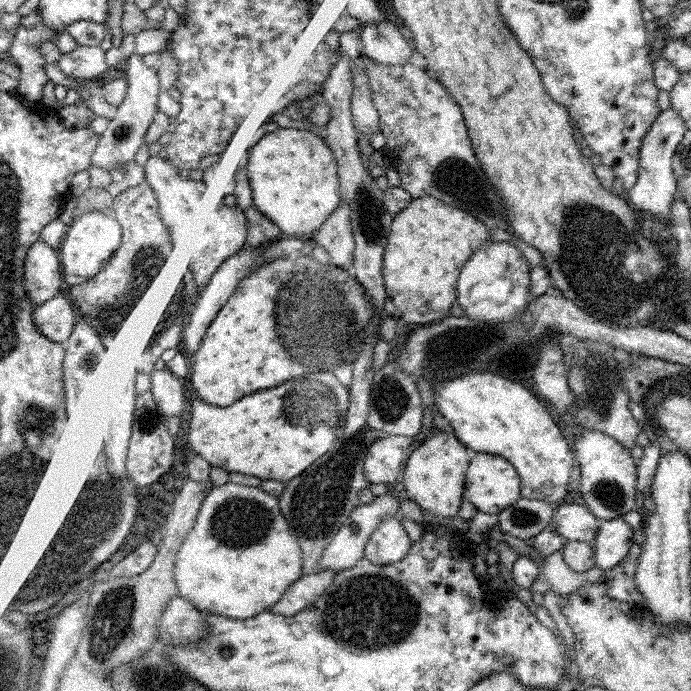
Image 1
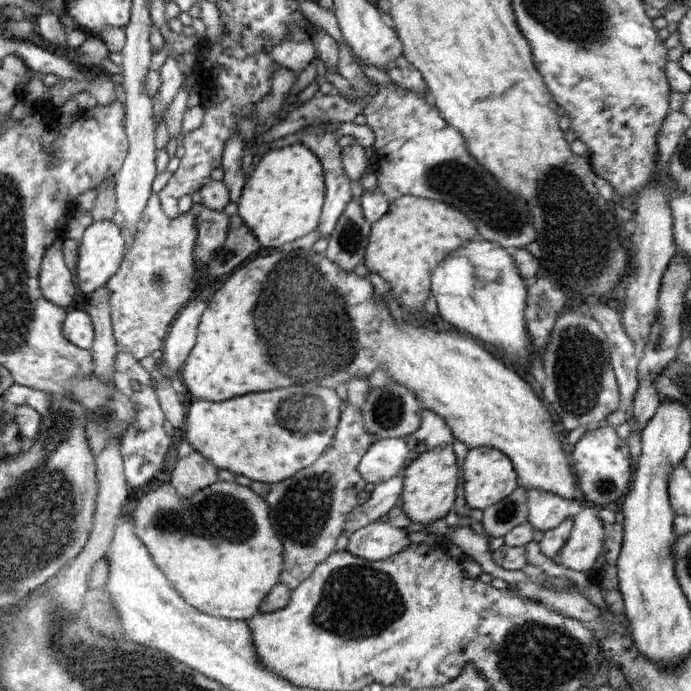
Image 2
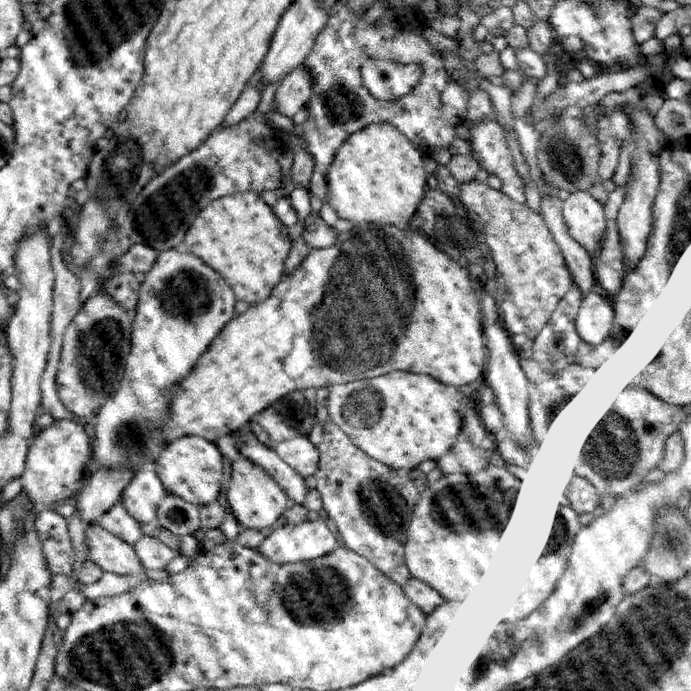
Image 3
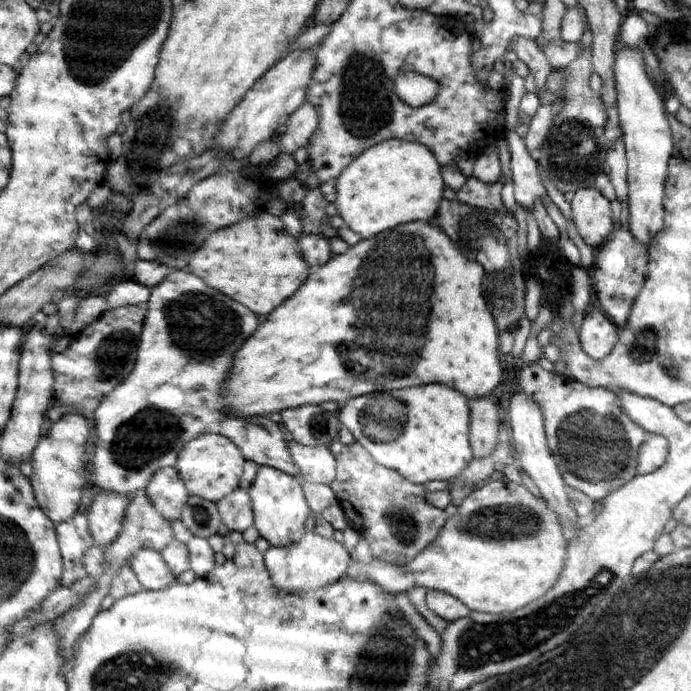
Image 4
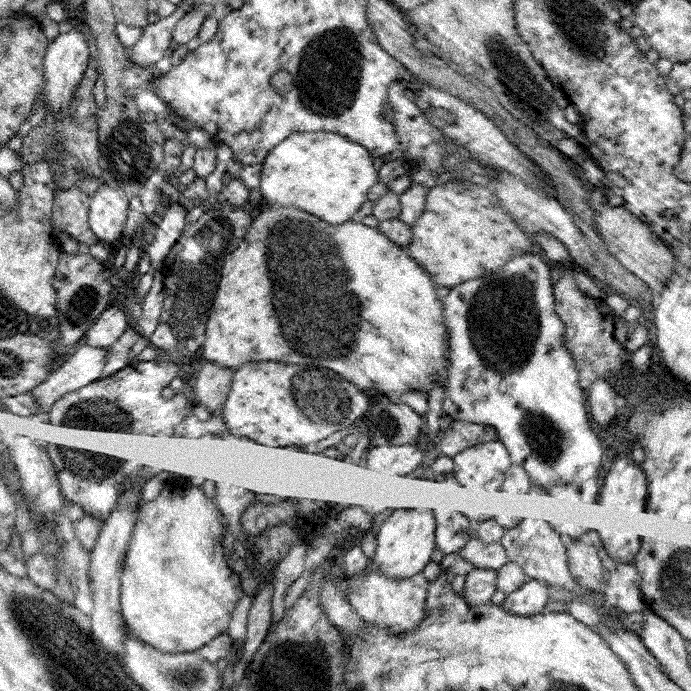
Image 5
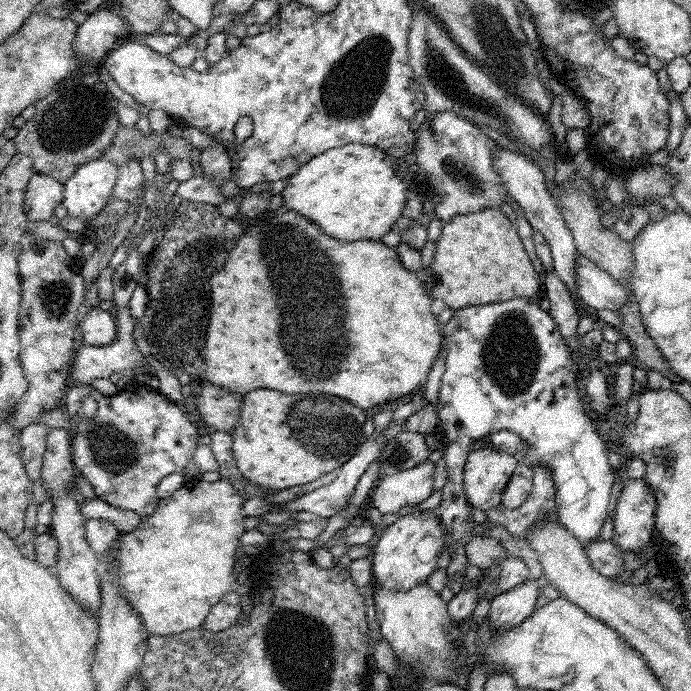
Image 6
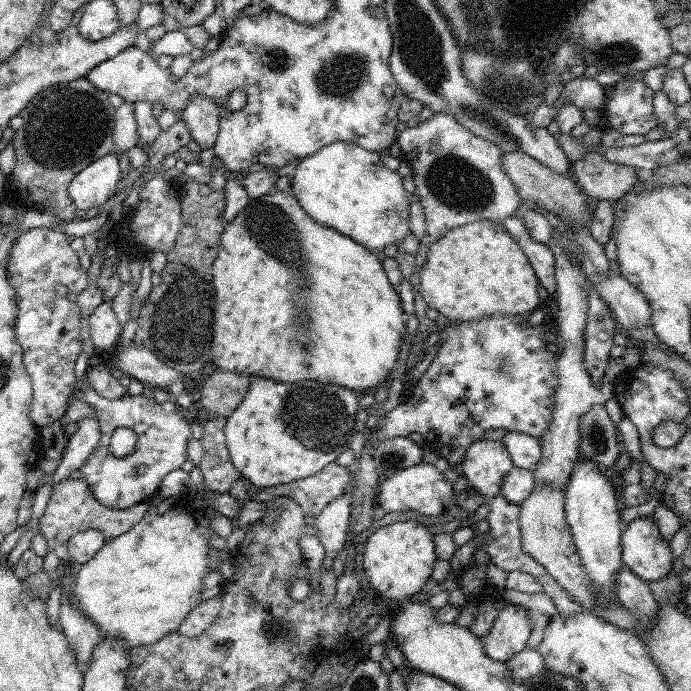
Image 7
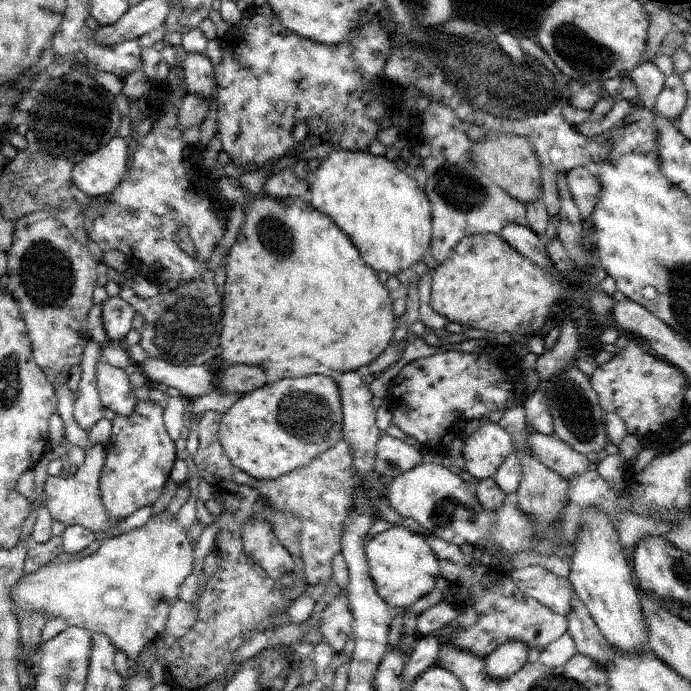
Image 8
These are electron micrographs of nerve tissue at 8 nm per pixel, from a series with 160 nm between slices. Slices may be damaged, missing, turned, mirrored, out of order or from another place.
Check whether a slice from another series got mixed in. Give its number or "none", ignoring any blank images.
none

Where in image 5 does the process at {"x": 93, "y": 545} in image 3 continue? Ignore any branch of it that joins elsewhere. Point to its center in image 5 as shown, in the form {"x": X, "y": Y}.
{"x": 531, "y": 598}

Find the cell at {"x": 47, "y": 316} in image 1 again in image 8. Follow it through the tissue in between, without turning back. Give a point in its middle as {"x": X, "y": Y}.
{"x": 118, "y": 314}

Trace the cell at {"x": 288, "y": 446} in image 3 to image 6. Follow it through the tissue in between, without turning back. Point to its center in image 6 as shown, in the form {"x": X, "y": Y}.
{"x": 411, "y": 487}

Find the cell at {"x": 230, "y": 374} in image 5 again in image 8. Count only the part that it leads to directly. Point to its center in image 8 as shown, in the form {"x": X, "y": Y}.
{"x": 238, "y": 380}

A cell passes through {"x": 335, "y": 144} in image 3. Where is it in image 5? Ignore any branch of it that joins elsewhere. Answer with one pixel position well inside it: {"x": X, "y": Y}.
{"x": 311, "y": 17}

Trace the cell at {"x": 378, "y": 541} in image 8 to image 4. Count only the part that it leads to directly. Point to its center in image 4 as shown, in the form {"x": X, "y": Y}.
{"x": 280, "y": 511}

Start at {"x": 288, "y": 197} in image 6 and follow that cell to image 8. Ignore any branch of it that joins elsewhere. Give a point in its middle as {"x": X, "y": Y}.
{"x": 392, "y": 222}

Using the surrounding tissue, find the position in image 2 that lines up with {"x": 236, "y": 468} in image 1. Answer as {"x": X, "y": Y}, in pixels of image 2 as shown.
{"x": 228, "y": 464}

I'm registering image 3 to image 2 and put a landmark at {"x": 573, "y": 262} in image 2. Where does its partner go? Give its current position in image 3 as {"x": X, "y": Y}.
{"x": 100, "y": 257}

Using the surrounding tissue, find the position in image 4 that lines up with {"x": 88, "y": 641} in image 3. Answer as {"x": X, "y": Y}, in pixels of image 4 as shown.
{"x": 118, "y": 649}

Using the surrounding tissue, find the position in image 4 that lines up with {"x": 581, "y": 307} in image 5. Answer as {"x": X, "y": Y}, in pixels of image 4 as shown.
{"x": 113, "y": 325}

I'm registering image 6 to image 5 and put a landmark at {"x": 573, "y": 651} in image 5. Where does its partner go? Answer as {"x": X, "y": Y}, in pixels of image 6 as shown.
{"x": 573, "y": 629}

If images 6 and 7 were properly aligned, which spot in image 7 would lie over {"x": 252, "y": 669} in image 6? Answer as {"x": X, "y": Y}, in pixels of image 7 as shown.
{"x": 240, "y": 669}

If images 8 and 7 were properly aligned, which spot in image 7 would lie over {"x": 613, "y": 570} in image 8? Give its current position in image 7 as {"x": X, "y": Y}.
{"x": 611, "y": 573}

